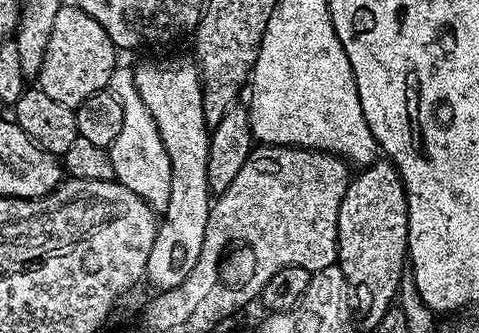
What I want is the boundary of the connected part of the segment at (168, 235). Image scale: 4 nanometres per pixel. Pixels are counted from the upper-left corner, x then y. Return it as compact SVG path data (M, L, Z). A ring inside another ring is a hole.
M164 58L161 62L144 62L135 67L136 87L142 104L150 112L154 124L158 128L158 136L162 136L162 144L166 148L166 156L170 156L170 204L166 204L166 212L159 219L154 236L154 248L150 248L150 256L144 269L146 280L153 286L153 291L163 292L178 288L198 261L202 253L202 239L206 237L206 220L210 205L210 191L207 186L207 152L210 135L209 123L204 121L201 108L200 75L196 71L195 61L184 58Z

